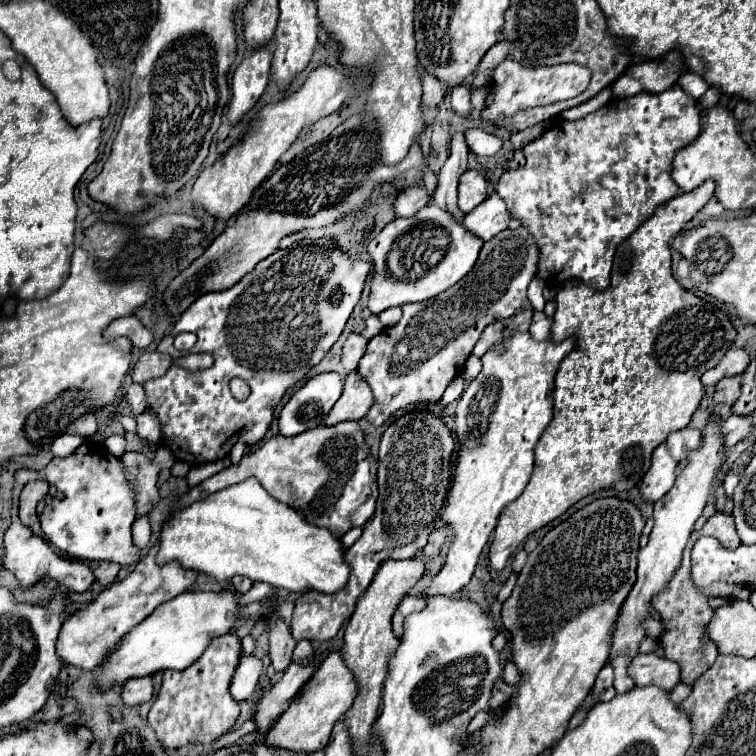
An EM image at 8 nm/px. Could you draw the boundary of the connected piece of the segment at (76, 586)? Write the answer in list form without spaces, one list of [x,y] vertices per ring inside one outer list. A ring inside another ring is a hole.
[[[14,493],[14,507],[12,507],[12,525],[8,527],[6,535],[4,535],[4,567],[16,575],[20,587],[32,587],[34,583],[42,581],[44,577],[54,579],[58,585],[66,587],[73,592],[82,593],[86,591],[95,581],[95,576],[90,567],[82,561],[72,561],[66,557],[60,557],[52,551],[52,547],[48,547],[48,543],[34,535],[28,527],[22,525],[22,521],[18,519],[18,503],[16,503],[16,493]]]

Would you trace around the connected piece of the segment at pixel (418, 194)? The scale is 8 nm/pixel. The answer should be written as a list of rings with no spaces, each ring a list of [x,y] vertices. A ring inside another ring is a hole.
[[[420,185],[420,187],[408,187],[404,189],[398,197],[396,197],[396,203],[394,203],[394,213],[396,217],[412,217],[416,215],[424,205],[428,205],[428,193],[426,189]]]

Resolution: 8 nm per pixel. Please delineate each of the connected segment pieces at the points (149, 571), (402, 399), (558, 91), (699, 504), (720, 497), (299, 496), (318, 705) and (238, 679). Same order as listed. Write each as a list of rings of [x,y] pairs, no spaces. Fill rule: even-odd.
[[[154,545],[138,563],[136,569],[120,583],[114,583],[112,587],[104,589],[90,605],[84,609],[72,613],[58,635],[56,653],[62,661],[68,665],[94,671],[102,665],[102,661],[112,653],[112,649],[118,645],[118,641],[140,621],[144,621],[158,605],[174,599],[176,595],[192,589],[196,575],[192,571],[186,571],[180,563],[172,561],[166,565],[156,565],[154,557],[158,553],[158,545]]]
[[[522,227],[514,231],[506,229],[500,235],[496,235],[496,239],[484,243],[482,255],[478,257],[474,269],[464,279],[460,279],[460,283],[456,283],[436,299],[404,305],[402,319],[388,331],[384,329],[380,335],[370,339],[366,355],[360,359],[360,365],[356,369],[374,395],[374,405],[368,411],[366,419],[372,425],[380,427],[392,417],[412,413],[420,405],[436,403],[446,391],[446,387],[452,383],[452,379],[462,373],[464,363],[470,357],[474,345],[478,343],[484,327],[498,319],[514,317],[516,311],[522,307],[530,307],[526,289],[530,281],[536,277],[536,261],[538,261],[538,251],[532,235],[528,235],[528,231],[522,231]]]
[[[502,61],[494,73],[492,73],[492,93],[494,99],[488,103],[488,107],[482,111],[480,119],[482,121],[496,121],[498,117],[512,117],[518,109],[528,109],[528,107],[540,107],[540,105],[550,105],[558,103],[570,97],[580,95],[588,83],[590,83],[590,69],[582,67],[578,63],[564,63],[556,67],[522,67],[516,61]]]
[[[714,413],[710,423],[704,429],[702,449],[694,451],[682,465],[678,465],[674,487],[668,491],[668,495],[664,495],[664,499],[654,503],[654,529],[650,533],[648,545],[644,549],[640,549],[640,553],[638,553],[638,579],[636,579],[628,599],[622,605],[620,619],[616,621],[614,635],[612,635],[614,639],[612,639],[612,649],[610,649],[610,663],[614,667],[616,693],[626,693],[634,687],[634,681],[628,677],[626,669],[628,669],[630,661],[638,655],[640,641],[646,637],[644,629],[640,627],[640,621],[644,619],[644,615],[650,615],[650,605],[652,605],[654,595],[658,595],[666,587],[668,579],[672,579],[674,571],[680,567],[682,551],[688,543],[688,537],[694,529],[696,519],[702,515],[702,509],[712,495],[716,471],[720,469],[724,459],[726,459],[726,455],[724,455],[724,439],[720,435],[720,417],[718,417],[718,413]]]
[[[718,479],[718,487],[714,491],[716,497],[716,509],[722,513],[732,513],[732,499],[726,495],[724,487],[722,487],[722,479]]]
[[[344,421],[336,427],[316,427],[294,437],[276,435],[260,449],[242,457],[240,465],[230,465],[214,477],[202,481],[188,495],[182,497],[176,509],[200,501],[222,487],[236,485],[256,477],[260,485],[280,503],[302,509],[308,523],[326,527],[338,539],[352,527],[362,527],[374,513],[378,487],[376,487],[376,459],[364,441],[364,433],[356,421]]]
[[[340,653],[328,655],[322,665],[316,667],[314,675],[306,681],[302,691],[294,697],[292,705],[286,713],[280,715],[280,719],[274,723],[274,727],[266,735],[266,745],[272,749],[288,749],[294,753],[314,753],[322,751],[328,741],[334,723],[348,711],[356,697],[356,683],[354,675],[344,665]]]
[[[242,655],[240,665],[232,677],[230,683],[230,693],[236,701],[242,699],[250,699],[250,695],[254,693],[256,685],[258,685],[258,677],[262,673],[262,661],[254,655]]]

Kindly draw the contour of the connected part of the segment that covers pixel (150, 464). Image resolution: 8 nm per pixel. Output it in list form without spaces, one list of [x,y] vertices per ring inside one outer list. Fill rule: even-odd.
[[[158,447],[156,457],[148,459],[144,453],[138,451],[126,451],[120,457],[124,465],[126,479],[132,483],[134,497],[136,497],[136,519],[148,515],[158,503],[160,503],[160,493],[156,487],[158,473],[164,467],[172,467],[174,459],[172,453],[168,453],[166,447]]]

